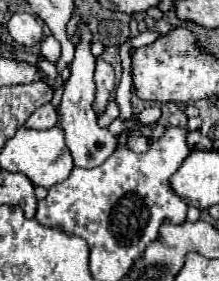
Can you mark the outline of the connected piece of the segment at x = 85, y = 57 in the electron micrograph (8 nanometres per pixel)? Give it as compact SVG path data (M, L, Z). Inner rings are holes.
M86 22L78 24L78 44L74 52L74 60L70 64L70 78L64 84L64 94L60 102L60 124L66 134L66 146L72 152L74 166L80 168L96 168L100 166L112 152L116 150L116 136L112 136L106 128L100 128L96 122L96 114L92 110L96 86L94 86L94 70L96 70L96 58L92 56L92 32Z

